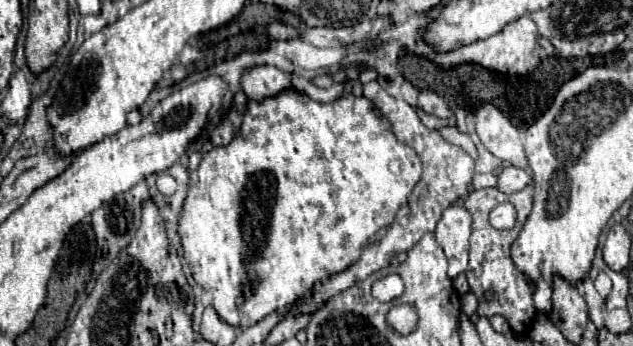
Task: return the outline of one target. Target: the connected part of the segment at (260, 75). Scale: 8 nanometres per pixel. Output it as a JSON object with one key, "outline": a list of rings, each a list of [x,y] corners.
{"outline":[[[259,65],[259,67],[249,69],[243,75],[241,85],[243,85],[245,95],[253,101],[277,97],[279,93],[293,89],[291,79],[283,71],[279,71],[277,67],[271,67],[271,65]]]}

